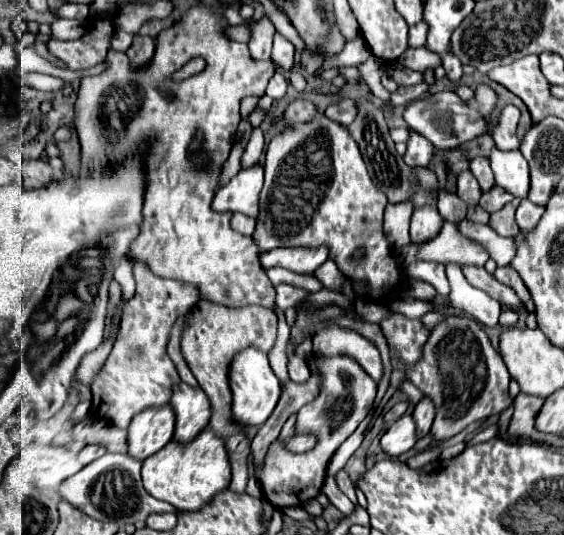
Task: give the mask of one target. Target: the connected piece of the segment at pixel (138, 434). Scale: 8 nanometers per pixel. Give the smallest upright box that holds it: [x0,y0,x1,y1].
[127,407,175,461]

